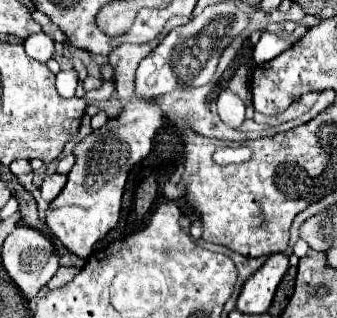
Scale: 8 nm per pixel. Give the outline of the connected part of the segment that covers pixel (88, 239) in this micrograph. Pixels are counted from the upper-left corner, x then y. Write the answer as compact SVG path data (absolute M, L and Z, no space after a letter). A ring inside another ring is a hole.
M174 16L166 22L164 32L148 44L124 44L120 48L114 48L108 56L110 64L114 66L114 82L118 82L118 98L122 104L122 114L114 118L112 122L118 126L116 130L110 130L110 122L100 130L90 134L86 140L76 144L76 164L72 172L68 174L68 182L64 190L50 202L46 210L46 226L52 230L52 234L76 256L88 258L92 252L92 246L102 240L120 218L120 204L124 194L124 184L128 178L128 170L146 158L152 148L152 138L156 130L162 126L162 110L152 100L142 100L134 96L134 72L144 56L160 44L160 40L176 26L186 24L188 18ZM126 164L126 166L124 166Z

